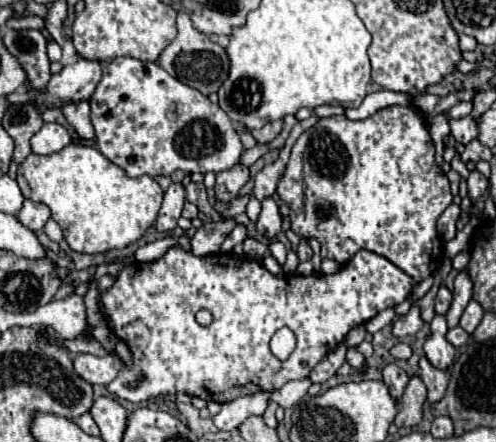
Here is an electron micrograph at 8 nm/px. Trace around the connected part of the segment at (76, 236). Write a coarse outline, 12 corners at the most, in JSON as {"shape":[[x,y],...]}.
{"shape":[[73,143],[19,165],[77,253],[137,243],[163,189]]}

